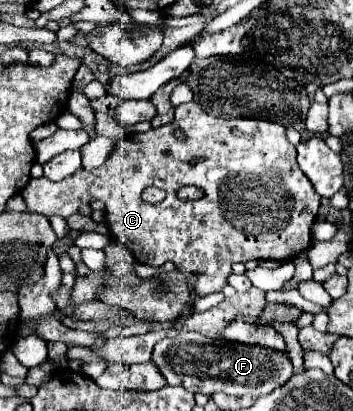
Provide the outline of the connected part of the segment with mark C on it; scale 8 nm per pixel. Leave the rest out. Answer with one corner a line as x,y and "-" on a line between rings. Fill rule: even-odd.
186,102
176,106
176,118
172,124
150,128
148,132
126,136
114,154
96,170
80,168
72,176
52,182
48,178
30,180
30,186
22,190
22,198
30,212
44,216
60,214
64,218
78,212
82,204
92,200
102,200
108,212
108,226
116,238
134,254
142,264
160,268
166,260
174,262
172,272
160,274
160,280
170,282
168,294
156,294
154,282
158,278
148,278
140,284
130,286
110,286
98,298
108,304
126,306
140,320
168,322
176,320
180,312
192,304
192,288
188,286
188,276
196,276
196,298
202,298
212,292
222,292
232,274
234,262
248,260
294,260
298,254
306,252
312,246
312,224
320,206
320,194
314,190
312,182
302,174
296,160
296,146
286,140
286,128
270,120
252,120
252,118
214,118
206,114
196,102
-
180,128
186,134
186,140
180,142
174,138
174,130
-
148,186
162,188
166,198
158,204
148,204
142,200
142,192
-
180,186
200,186
206,190
206,196
194,202
182,202
176,198

